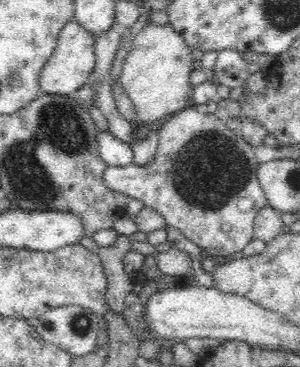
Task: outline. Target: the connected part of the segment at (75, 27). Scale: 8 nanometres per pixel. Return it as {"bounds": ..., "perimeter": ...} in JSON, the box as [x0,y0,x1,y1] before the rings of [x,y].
{"bounds":[39,21,94,96],"perimeter":[[[76,21],[67,22],[60,31],[52,56],[46,61],[39,77],[41,95],[67,96],[89,83],[94,71],[94,39]]]}

